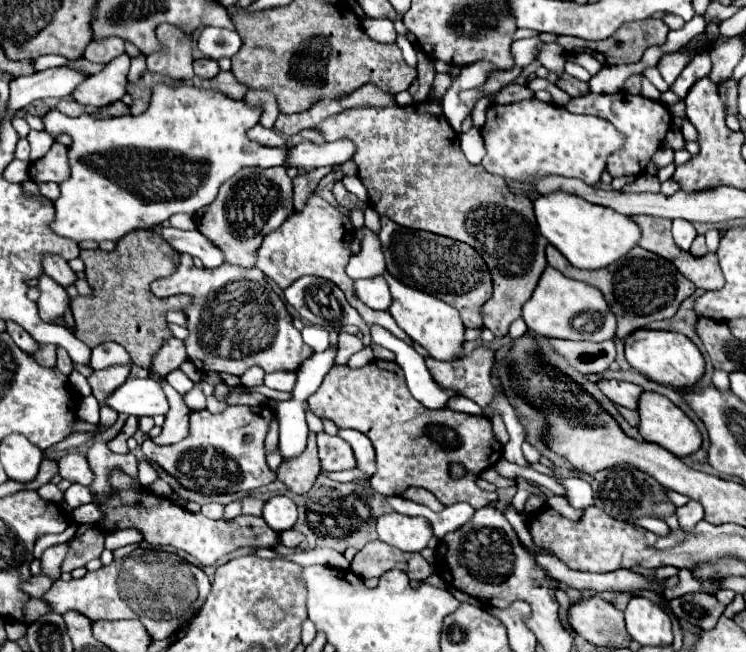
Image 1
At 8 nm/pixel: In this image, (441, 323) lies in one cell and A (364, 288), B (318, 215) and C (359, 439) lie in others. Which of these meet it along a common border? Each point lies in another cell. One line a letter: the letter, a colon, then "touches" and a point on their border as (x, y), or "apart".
A: touches (389, 291)
B: touches (399, 326)
C: apart

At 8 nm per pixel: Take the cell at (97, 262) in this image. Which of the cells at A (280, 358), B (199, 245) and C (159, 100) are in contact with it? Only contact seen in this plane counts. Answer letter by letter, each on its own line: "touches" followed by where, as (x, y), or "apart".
A: touches (173, 294)
B: touches (167, 242)
C: touches (131, 231)

